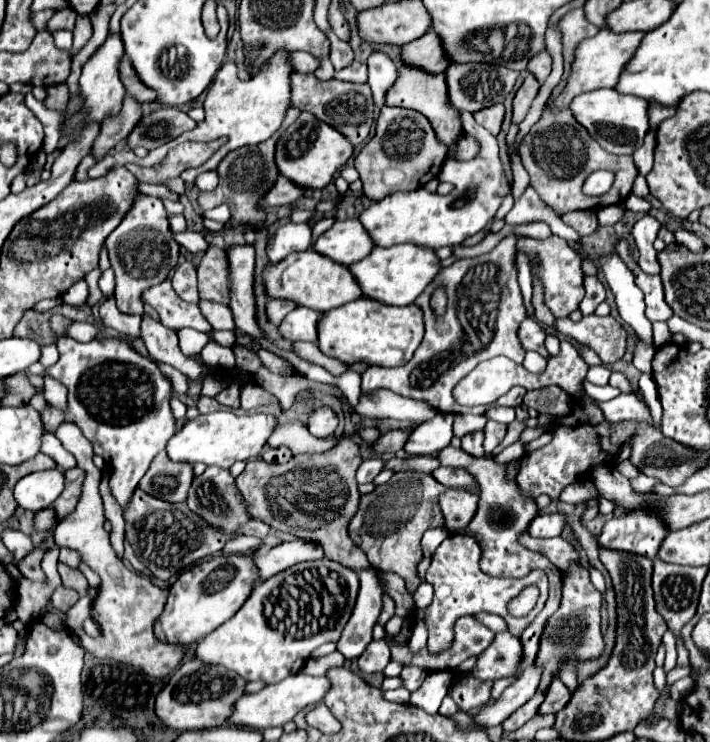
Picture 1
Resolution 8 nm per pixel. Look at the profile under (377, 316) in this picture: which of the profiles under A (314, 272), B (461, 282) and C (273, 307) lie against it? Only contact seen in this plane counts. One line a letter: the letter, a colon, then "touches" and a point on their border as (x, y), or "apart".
A: touches (342, 304)
B: touches (418, 345)
C: apart

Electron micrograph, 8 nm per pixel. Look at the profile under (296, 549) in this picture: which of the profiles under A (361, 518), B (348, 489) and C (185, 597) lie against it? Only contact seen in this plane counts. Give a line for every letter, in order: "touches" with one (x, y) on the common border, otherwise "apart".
A: apart
B: touches (313, 543)
C: touches (255, 567)

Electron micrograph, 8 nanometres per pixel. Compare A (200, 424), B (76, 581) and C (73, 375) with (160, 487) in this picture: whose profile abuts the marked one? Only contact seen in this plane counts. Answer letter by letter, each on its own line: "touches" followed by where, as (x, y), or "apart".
A: touches (175, 460)
B: apart
C: touches (148, 467)

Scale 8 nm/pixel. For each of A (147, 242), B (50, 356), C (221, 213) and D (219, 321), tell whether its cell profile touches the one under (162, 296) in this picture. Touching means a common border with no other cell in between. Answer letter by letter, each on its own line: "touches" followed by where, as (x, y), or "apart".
A: touches (150, 287)
B: apart
C: apart
D: touches (204, 316)

